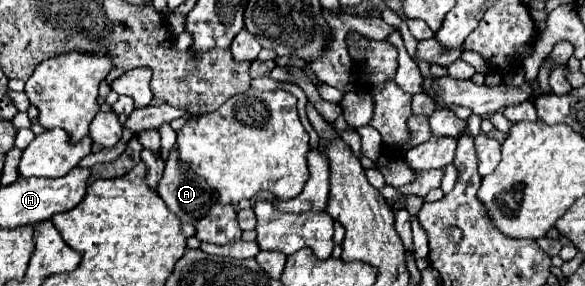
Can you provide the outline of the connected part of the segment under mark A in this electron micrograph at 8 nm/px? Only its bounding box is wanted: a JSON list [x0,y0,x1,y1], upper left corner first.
[158,146,242,244]

